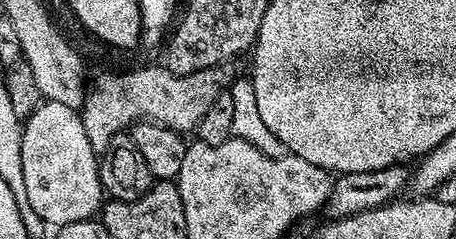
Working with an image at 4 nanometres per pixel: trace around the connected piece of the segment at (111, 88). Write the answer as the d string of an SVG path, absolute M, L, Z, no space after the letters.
M224 61L204 71L192 71L192 75L176 75L158 64L147 69L130 69L127 73L102 73L95 81L93 78L80 110L92 151L99 155L105 153L115 140L114 133L129 130L139 121L153 121L165 129L197 130L208 107L212 107L218 96L227 92L239 76L236 66L234 61Z

